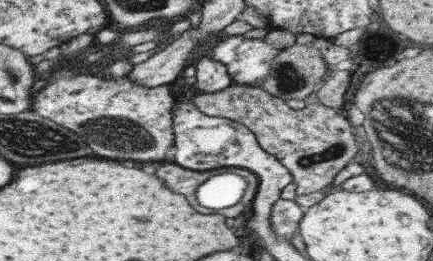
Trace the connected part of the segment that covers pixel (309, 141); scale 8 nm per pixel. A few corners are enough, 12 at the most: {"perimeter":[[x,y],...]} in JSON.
{"perimeter":[[258,86],[194,95],[242,124],[288,169],[295,196],[321,191],[358,152],[339,110],[293,110]]}

